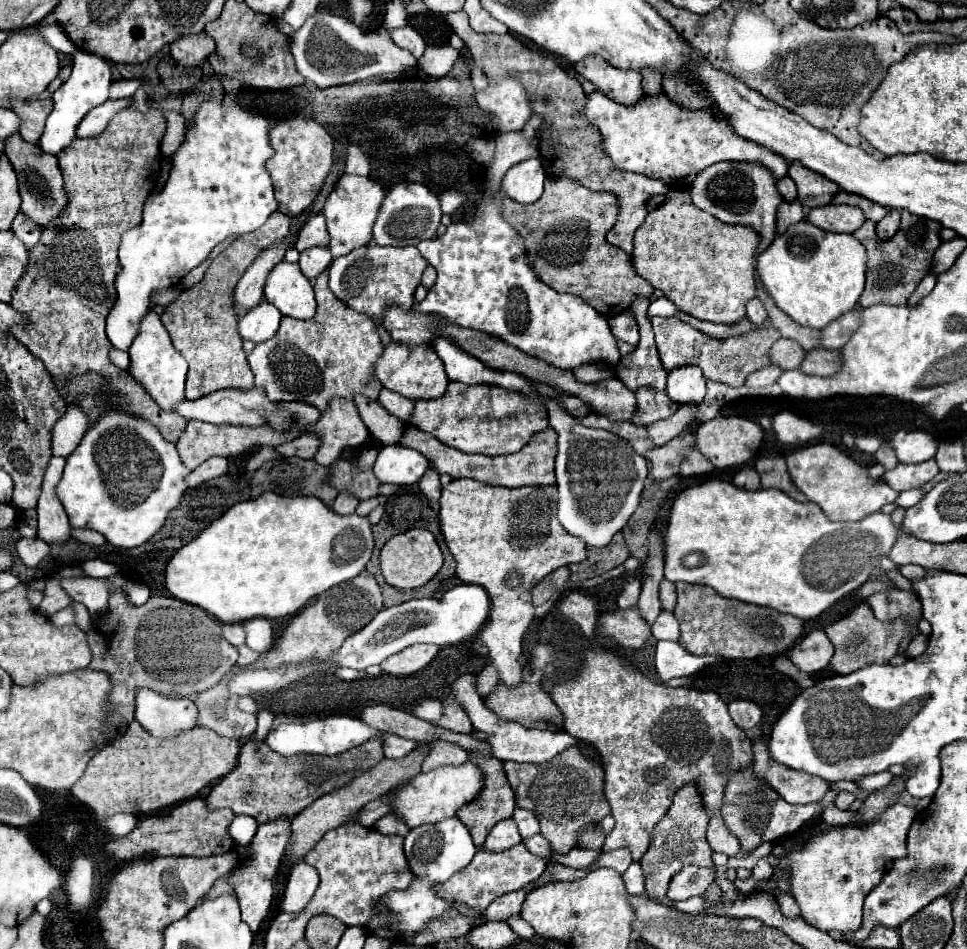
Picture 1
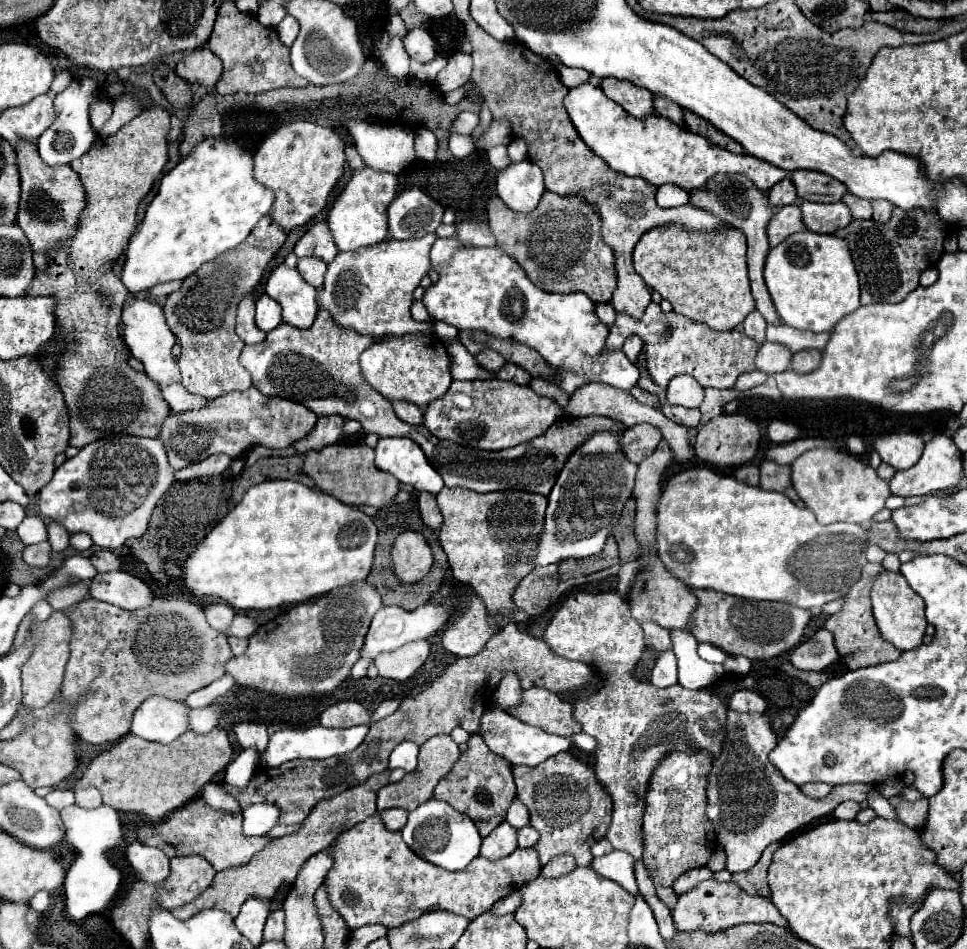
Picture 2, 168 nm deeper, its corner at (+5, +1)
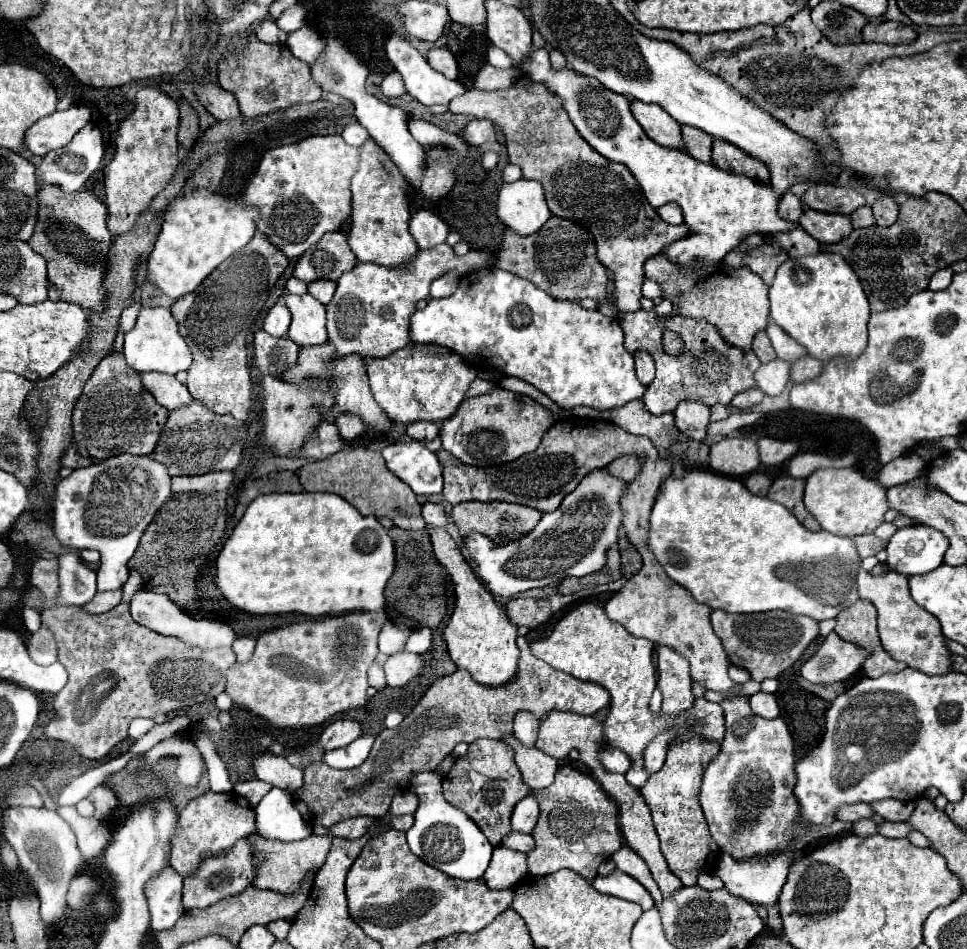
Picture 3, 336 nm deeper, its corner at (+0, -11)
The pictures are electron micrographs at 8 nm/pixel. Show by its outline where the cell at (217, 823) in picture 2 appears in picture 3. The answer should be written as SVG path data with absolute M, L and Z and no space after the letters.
M250 835L250 841L254 843L256 849L256 859L258 859L258 875L254 885L258 889L272 889L280 891L284 895L296 895L302 889L302 883L310 871L318 871L324 865L324 859L328 855L328 847L332 843L330 837L320 837L320 835L310 835L300 841L268 841L260 839L260 835Z

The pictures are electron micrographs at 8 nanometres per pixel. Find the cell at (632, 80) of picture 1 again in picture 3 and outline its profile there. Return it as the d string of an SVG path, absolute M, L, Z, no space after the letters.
M632 101L630 109L632 109L632 115L636 117L636 121L644 127L646 135L652 141L656 141L658 145L664 145L664 147L686 151L684 141L682 141L680 123L674 117L670 117L660 105Z

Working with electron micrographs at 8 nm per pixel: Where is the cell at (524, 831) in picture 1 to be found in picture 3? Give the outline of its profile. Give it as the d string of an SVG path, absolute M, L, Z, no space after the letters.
M528 795L526 799L522 799L512 813L512 829L520 831L520 833L530 833L538 821L540 809L538 809L538 801L534 795Z

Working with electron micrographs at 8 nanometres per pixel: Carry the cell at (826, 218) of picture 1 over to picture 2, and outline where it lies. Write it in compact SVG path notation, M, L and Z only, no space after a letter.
M803 201L801 211L805 227L815 233L835 233L837 229L843 229L853 221L851 211L841 201L831 205Z

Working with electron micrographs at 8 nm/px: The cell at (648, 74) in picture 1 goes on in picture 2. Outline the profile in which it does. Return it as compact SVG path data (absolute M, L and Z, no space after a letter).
M653 95L653 107L659 115L667 117L667 119L673 119L675 123L683 125L683 119L681 119L681 107L677 103L673 103L671 99L665 99L661 95Z

